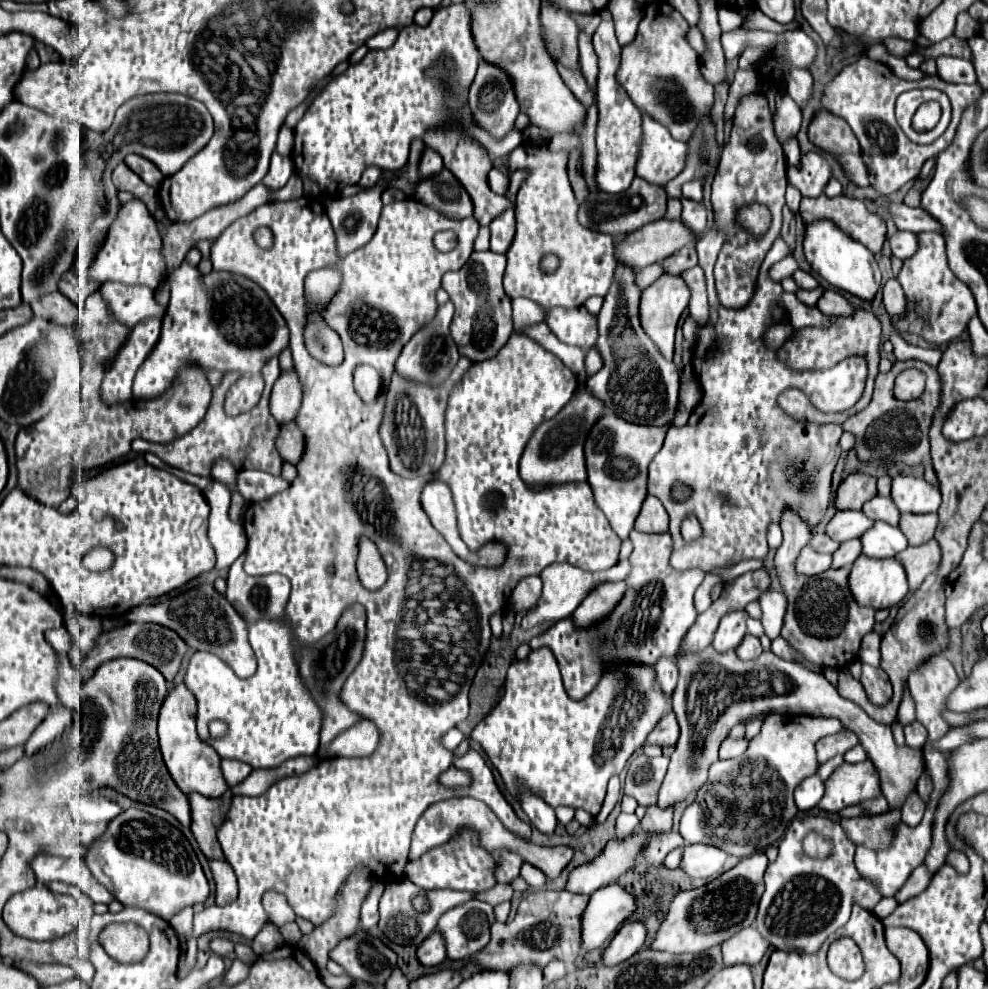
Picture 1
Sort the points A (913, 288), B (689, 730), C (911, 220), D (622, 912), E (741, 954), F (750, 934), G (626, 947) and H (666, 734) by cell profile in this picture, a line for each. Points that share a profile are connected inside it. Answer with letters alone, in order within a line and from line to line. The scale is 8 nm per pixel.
A
B
C
D
E F
G
H

